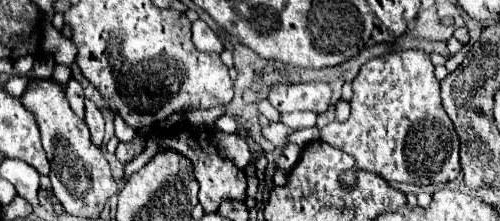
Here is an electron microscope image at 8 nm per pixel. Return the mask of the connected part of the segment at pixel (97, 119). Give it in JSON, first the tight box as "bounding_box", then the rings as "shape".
{"bounding_box":[85,100,103,148],"shape":[[[85,100],[85,124],[89,126],[91,142],[97,148],[101,148],[101,144],[103,144],[103,116],[91,100]]]}

